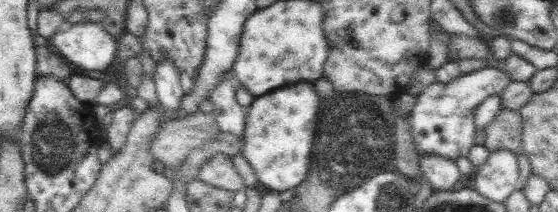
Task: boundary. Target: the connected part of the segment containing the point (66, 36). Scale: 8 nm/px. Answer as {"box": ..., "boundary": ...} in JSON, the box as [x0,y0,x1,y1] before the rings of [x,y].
{"box":[49,22,119,70],"boundary":[[[100,22],[65,25],[49,38],[50,46],[76,67],[105,70],[115,59],[119,38],[112,36]]]}

